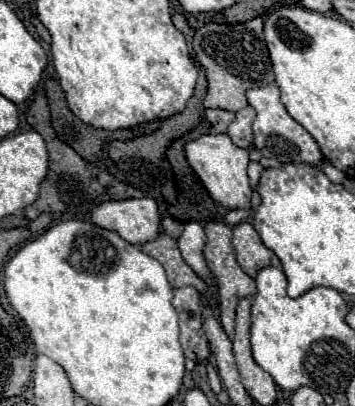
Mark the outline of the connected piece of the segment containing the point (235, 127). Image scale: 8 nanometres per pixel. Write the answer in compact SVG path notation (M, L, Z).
M252 106L236 112L236 120L228 128L228 136L236 146L250 148L254 144L254 134L252 134L252 120L256 116L256 110Z

